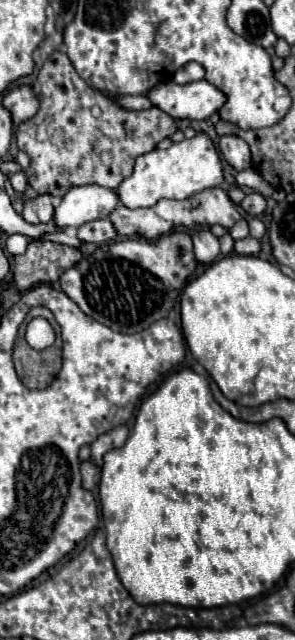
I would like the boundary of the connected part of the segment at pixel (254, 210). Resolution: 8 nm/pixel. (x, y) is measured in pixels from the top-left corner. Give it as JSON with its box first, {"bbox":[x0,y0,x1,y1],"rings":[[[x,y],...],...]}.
{"bbox":[241,192,265,216],"rings":[[[251,192],[245,196],[245,200],[241,202],[241,208],[249,214],[249,216],[261,216],[265,212],[265,198],[257,192]]]}

